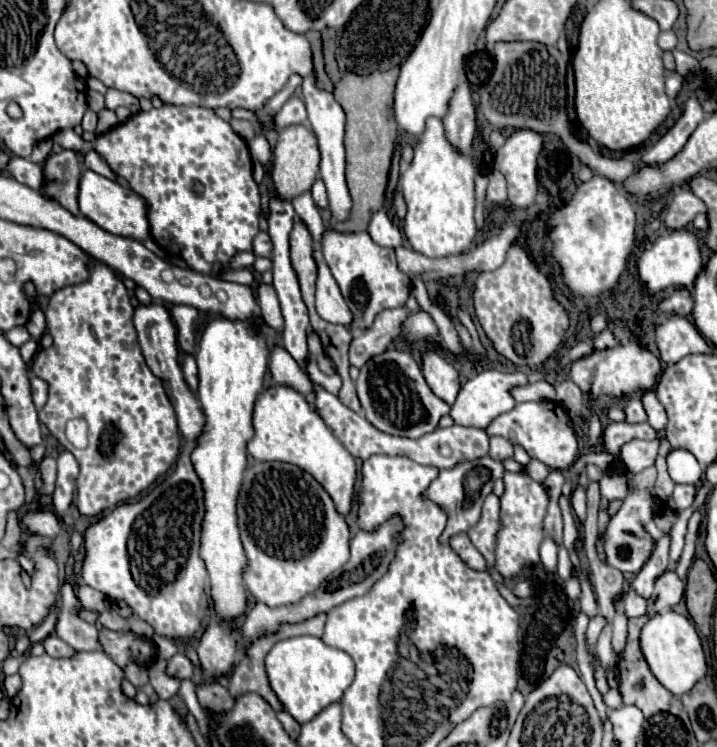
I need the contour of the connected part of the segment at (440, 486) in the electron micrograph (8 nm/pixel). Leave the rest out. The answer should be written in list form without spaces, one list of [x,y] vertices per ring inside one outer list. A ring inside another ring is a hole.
[[[483,456],[479,460],[463,460],[455,468],[441,470],[439,478],[427,490],[427,498],[433,500],[435,504],[443,506],[449,516],[447,528],[441,536],[441,542],[447,542],[453,534],[467,532],[467,528],[479,520],[483,500],[487,494],[491,494],[495,480],[499,480],[503,476],[503,472],[505,472],[503,464],[499,460],[493,460],[491,456]]]

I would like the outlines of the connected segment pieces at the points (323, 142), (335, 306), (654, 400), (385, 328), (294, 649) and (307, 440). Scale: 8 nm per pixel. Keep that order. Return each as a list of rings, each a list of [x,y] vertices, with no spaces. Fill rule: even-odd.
[[[311,72],[311,76],[307,76],[303,80],[303,98],[305,98],[305,106],[307,106],[307,114],[309,114],[309,124],[319,140],[319,150],[321,150],[321,178],[327,186],[327,196],[329,196],[329,210],[333,220],[343,222],[349,216],[351,210],[351,198],[349,198],[349,190],[345,184],[345,146],[343,146],[343,134],[345,134],[345,112],[339,106],[339,102],[335,100],[335,96],[327,90],[321,90],[317,86],[317,78],[315,72]]]
[[[315,248],[315,260],[319,266],[319,276],[317,276],[317,312],[323,320],[333,322],[333,324],[343,324],[343,326],[351,326],[351,310],[347,308],[339,286],[335,284],[335,278],[331,276],[323,254],[319,248]]]
[[[653,390],[643,394],[643,406],[645,406],[645,412],[649,416],[649,424],[655,430],[663,430],[667,426],[667,412],[665,412],[663,404],[659,402],[659,398],[655,396]]]
[[[391,308],[379,312],[379,316],[375,316],[375,324],[371,326],[371,330],[357,332],[353,336],[349,348],[349,364],[355,368],[363,368],[363,364],[371,356],[385,352],[393,338],[399,338],[399,328],[407,314],[409,314],[407,308]]]
[[[315,636],[279,640],[279,644],[275,644],[267,654],[265,668],[277,698],[299,724],[309,722],[323,708],[339,702],[345,690],[351,686],[351,680],[355,680],[355,662],[351,656],[343,650],[323,644],[323,640]]]
[[[283,384],[265,388],[255,402],[253,430],[255,434],[247,442],[247,450],[255,460],[279,460],[303,468],[329,492],[341,514],[351,510],[357,474],[355,458],[339,444],[339,440],[325,426],[321,416],[311,408],[303,394]]]

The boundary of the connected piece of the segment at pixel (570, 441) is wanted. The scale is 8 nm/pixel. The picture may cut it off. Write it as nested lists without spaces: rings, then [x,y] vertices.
[[[523,402],[511,412],[497,416],[485,430],[489,436],[503,436],[515,444],[521,444],[531,458],[541,460],[553,470],[567,470],[577,456],[577,436],[569,426],[569,416],[555,402]]]

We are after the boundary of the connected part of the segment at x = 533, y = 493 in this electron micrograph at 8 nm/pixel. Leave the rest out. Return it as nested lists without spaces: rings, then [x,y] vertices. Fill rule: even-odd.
[[[505,472],[503,476],[505,482],[505,492],[501,496],[501,524],[503,528],[497,534],[497,562],[495,568],[503,578],[513,578],[519,576],[521,570],[529,566],[537,566],[539,560],[539,546],[545,536],[543,530],[543,518],[545,510],[549,504],[549,496],[543,484],[535,482],[529,474],[525,472]]]

